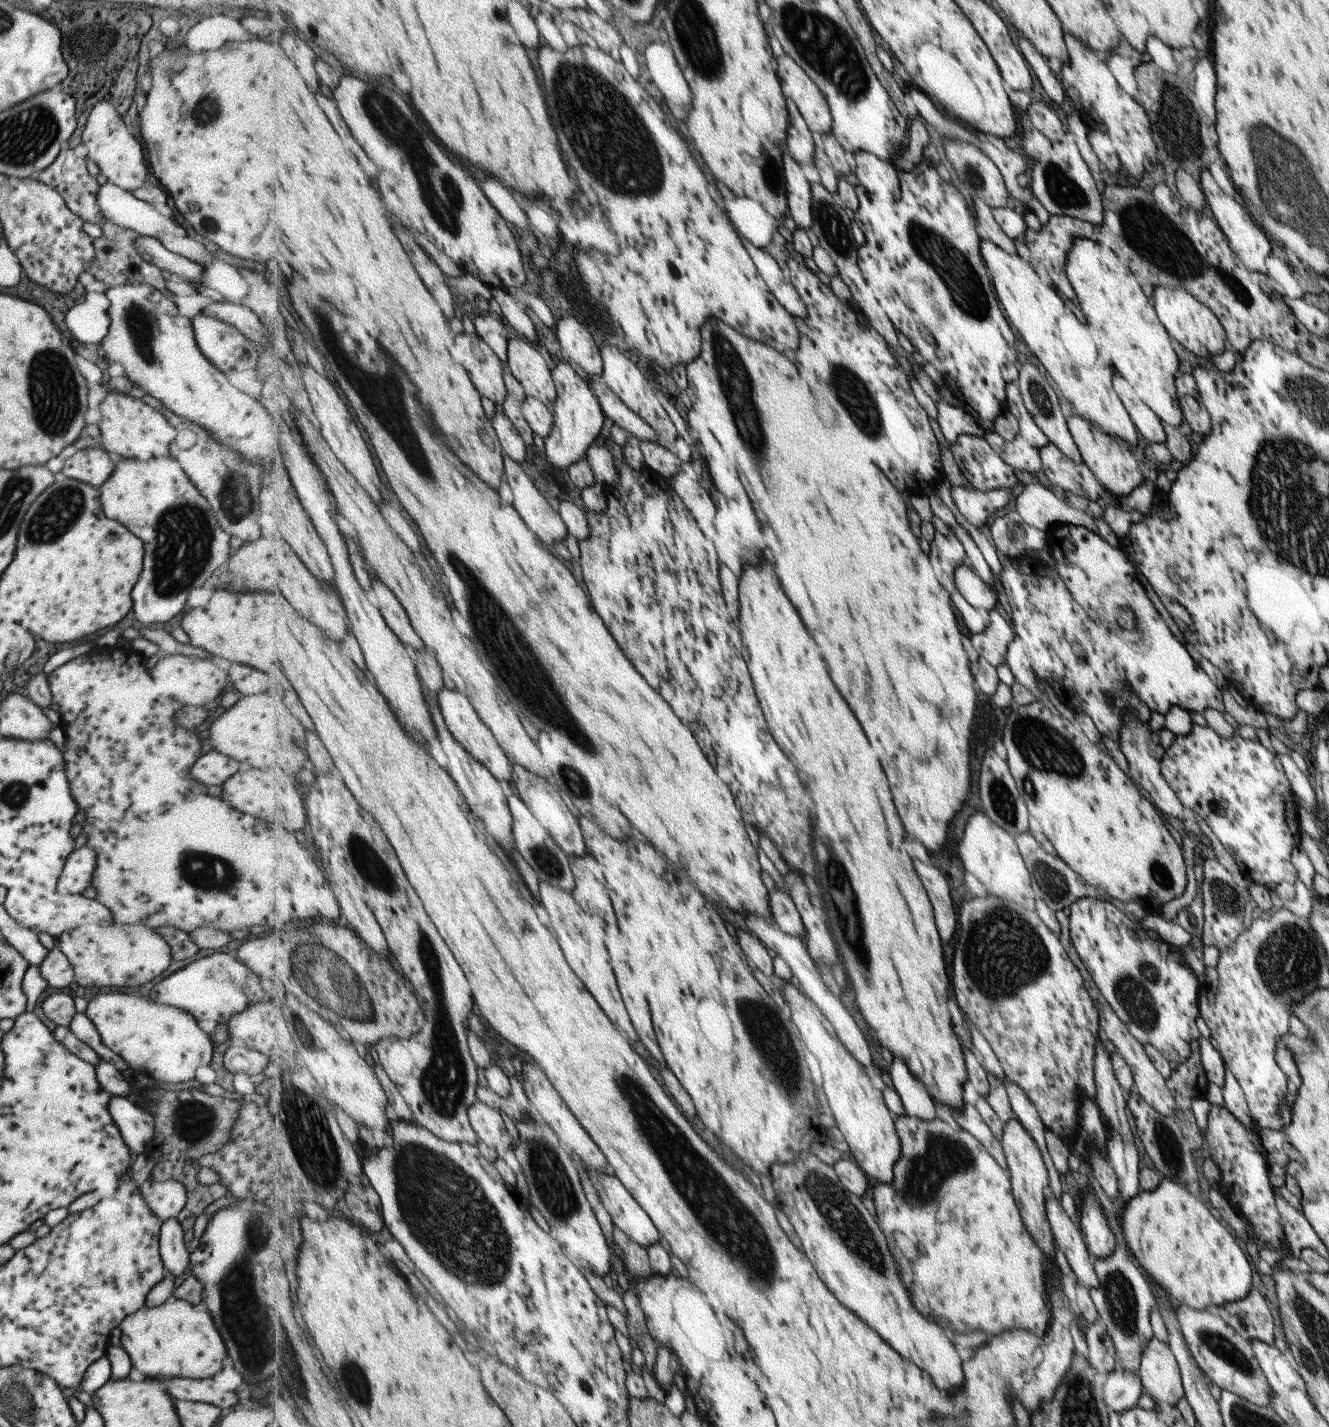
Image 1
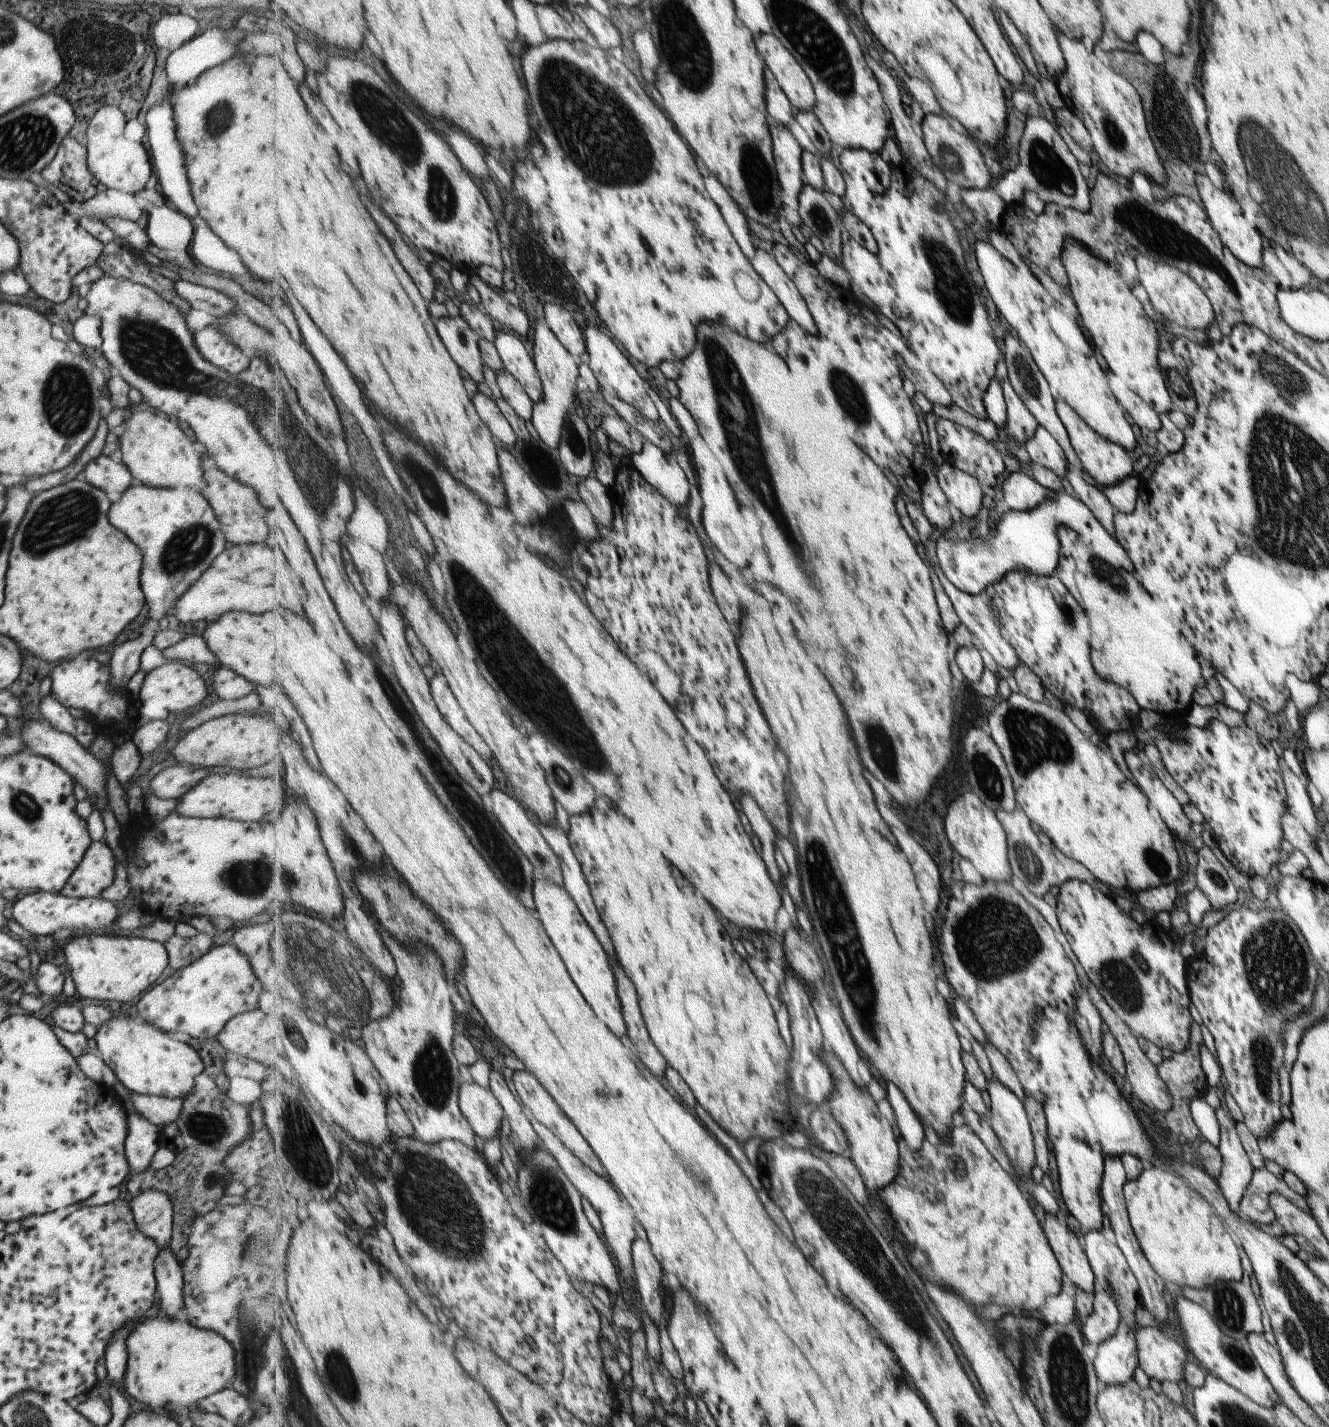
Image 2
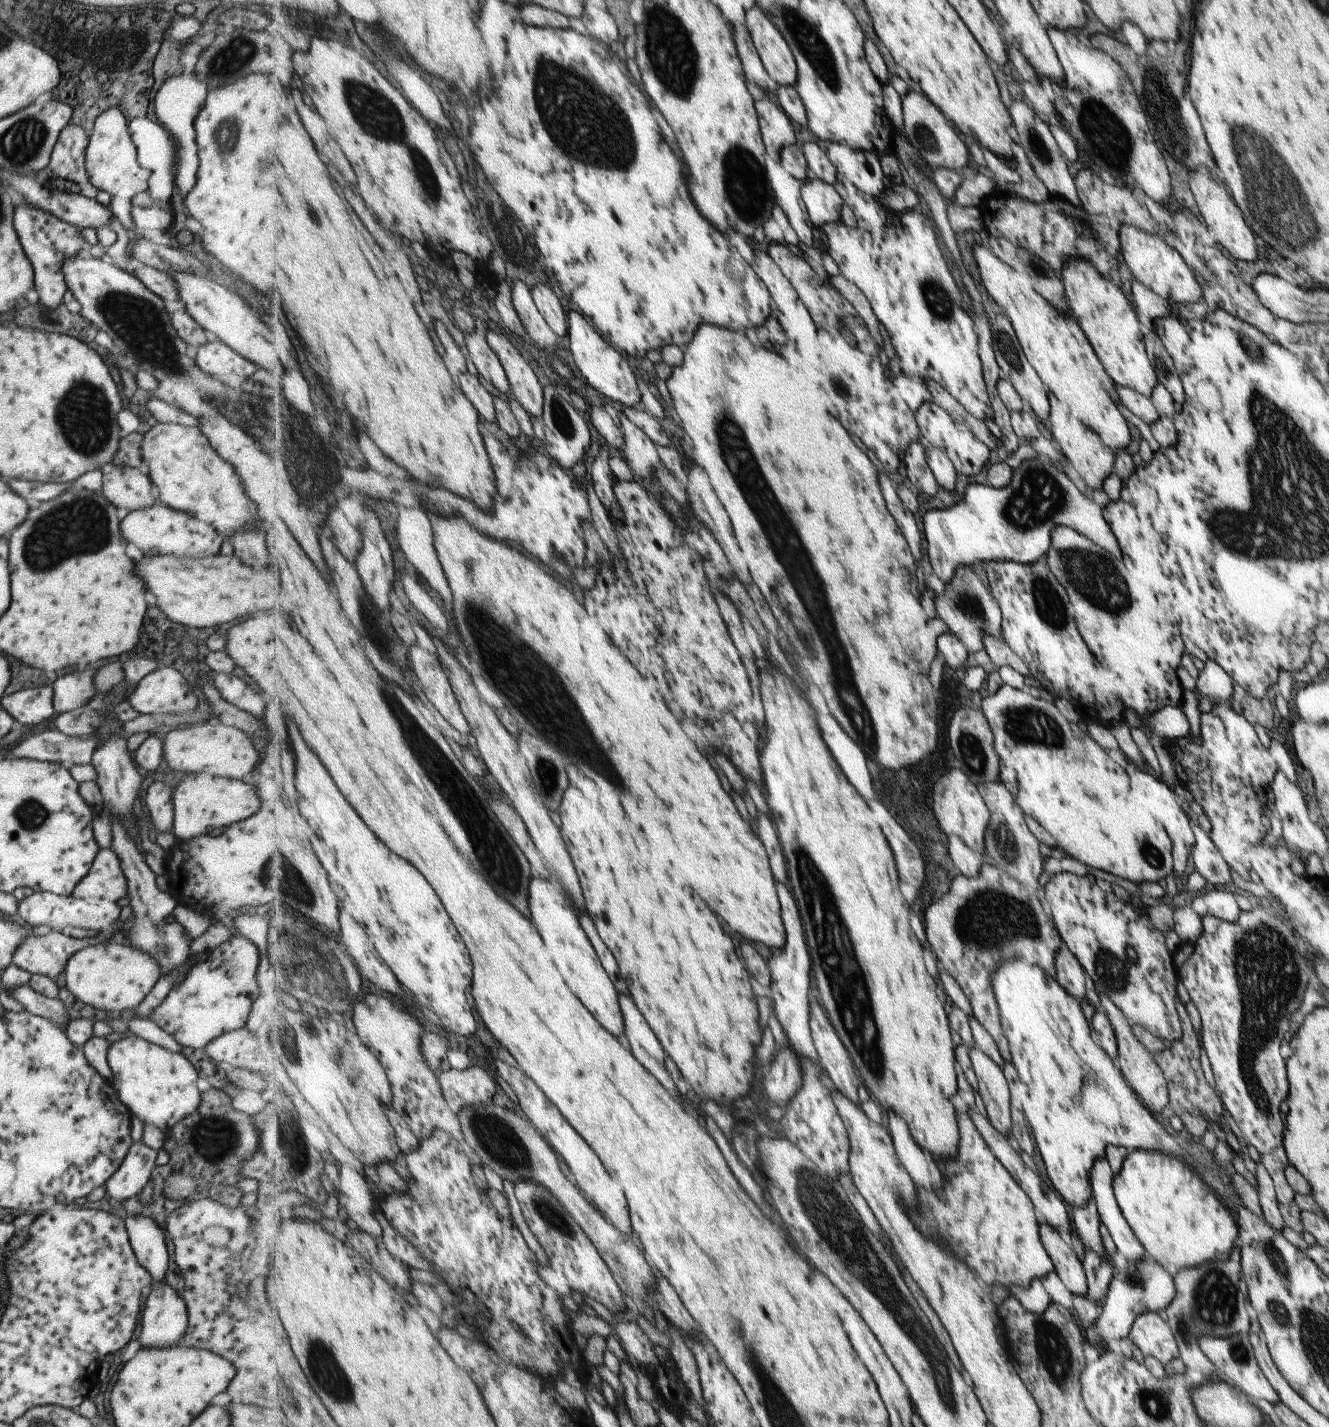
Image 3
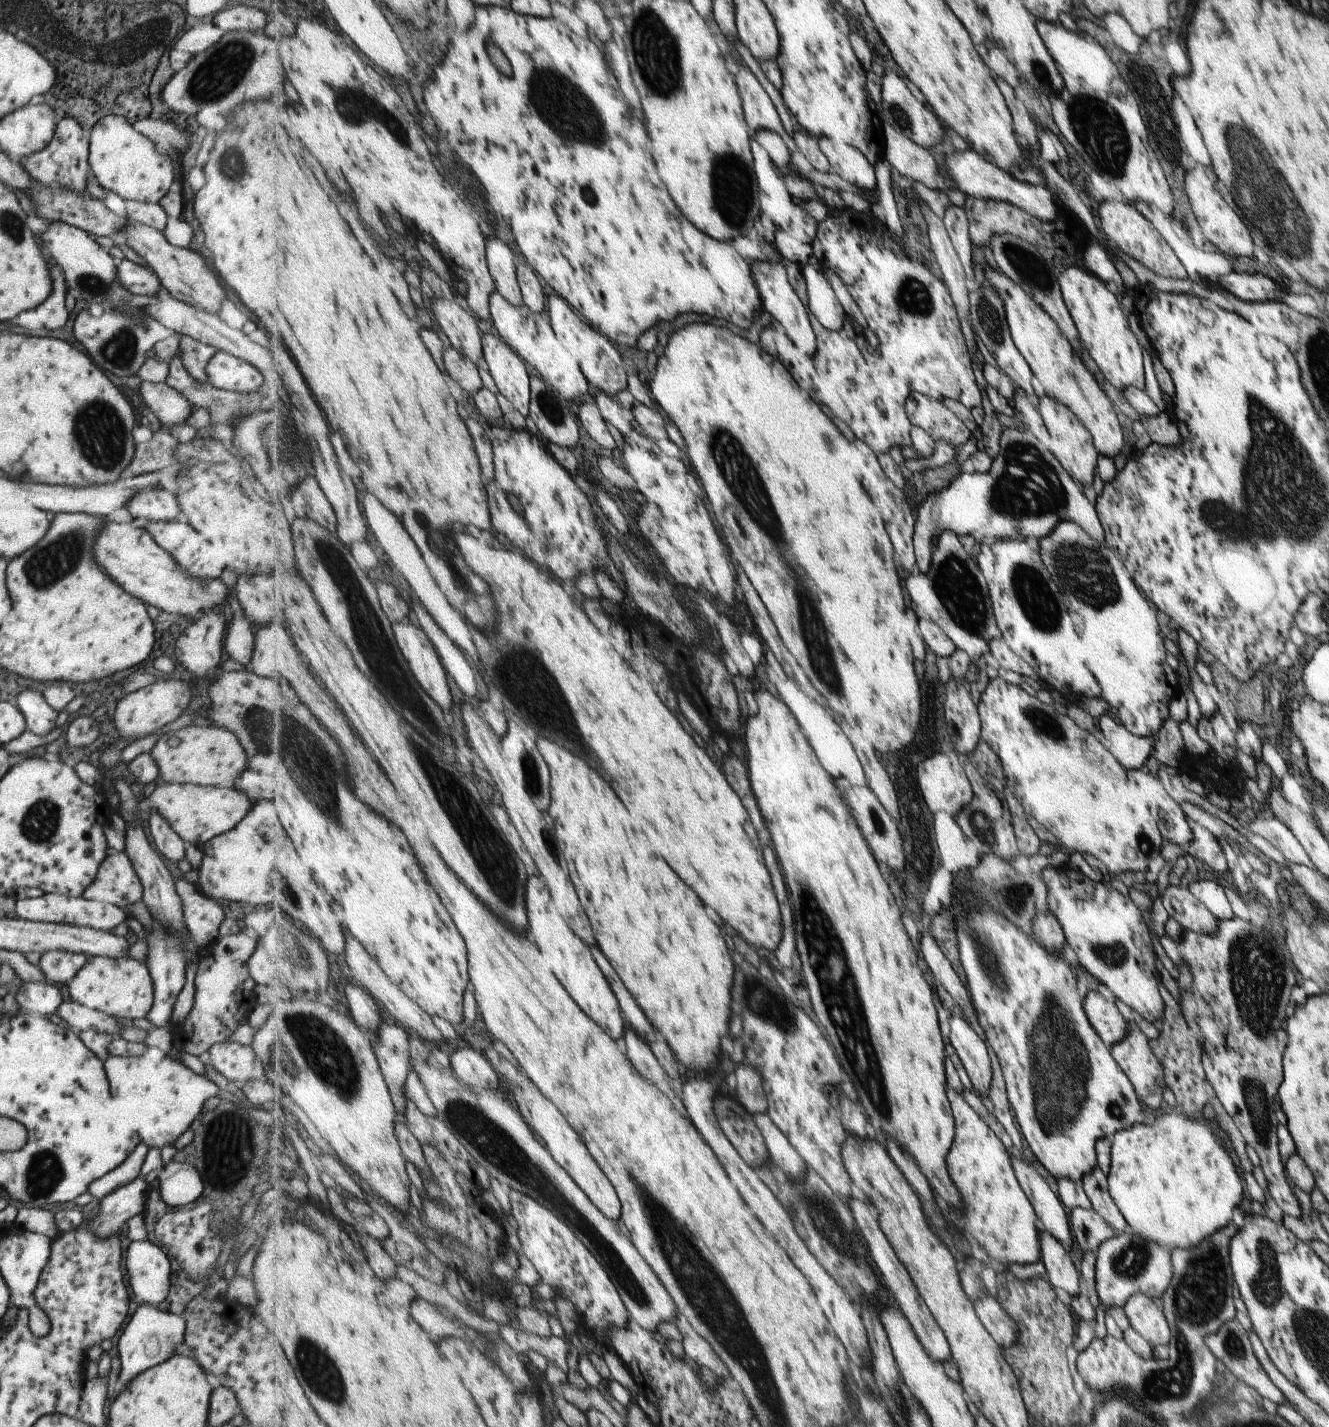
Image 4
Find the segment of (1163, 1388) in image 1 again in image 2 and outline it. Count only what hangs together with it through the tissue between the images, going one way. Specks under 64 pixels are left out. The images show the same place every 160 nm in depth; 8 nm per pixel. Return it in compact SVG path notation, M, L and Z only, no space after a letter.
M1137 1327L1133 1333L1137 1342L1138 1369L1160 1384L1165 1380L1179 1382L1186 1362L1186 1349L1179 1336L1159 1327Z

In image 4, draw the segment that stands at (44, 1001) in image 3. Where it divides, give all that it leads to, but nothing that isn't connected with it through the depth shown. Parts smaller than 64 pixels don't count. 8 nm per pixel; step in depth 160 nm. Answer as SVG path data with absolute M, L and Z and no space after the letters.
M65 997L54 1012L69 1028L84 1031L93 1029L97 1032L115 1032L117 1026L99 1017L98 1012L93 1012L89 1007L83 1006L68 997Z

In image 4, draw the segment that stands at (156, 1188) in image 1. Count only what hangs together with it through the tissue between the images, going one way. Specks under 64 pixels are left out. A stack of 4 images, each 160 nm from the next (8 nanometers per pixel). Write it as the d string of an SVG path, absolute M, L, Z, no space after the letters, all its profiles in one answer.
M131 1241L125 1252L129 1286L137 1304L158 1305L169 1288L169 1260L160 1247L144 1241Z

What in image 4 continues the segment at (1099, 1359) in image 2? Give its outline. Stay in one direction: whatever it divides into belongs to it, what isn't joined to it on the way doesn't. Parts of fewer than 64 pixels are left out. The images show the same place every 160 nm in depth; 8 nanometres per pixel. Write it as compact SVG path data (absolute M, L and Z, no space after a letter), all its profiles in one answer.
M1136 1233L1112 1236L1099 1245L1095 1254L1094 1277L1098 1302L1103 1304L1105 1312L1112 1307L1122 1306L1134 1294L1141 1293L1147 1298L1159 1298L1173 1278L1173 1265L1170 1253L1161 1245L1145 1240Z

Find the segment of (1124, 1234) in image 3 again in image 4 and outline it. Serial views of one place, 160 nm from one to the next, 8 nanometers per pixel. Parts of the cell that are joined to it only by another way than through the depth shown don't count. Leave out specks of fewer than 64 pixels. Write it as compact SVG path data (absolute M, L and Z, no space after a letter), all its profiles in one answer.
M1096 1166L1086 1172L1081 1182L1083 1192L1089 1199L1089 1205L1111 1227L1113 1236L1129 1232L1127 1223L1109 1196L1106 1175L1099 1170L1099 1167Z

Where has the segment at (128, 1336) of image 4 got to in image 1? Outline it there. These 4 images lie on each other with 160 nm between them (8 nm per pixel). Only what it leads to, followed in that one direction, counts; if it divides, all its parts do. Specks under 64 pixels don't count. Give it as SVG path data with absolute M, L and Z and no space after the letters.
M176 1216L163 1219L158 1234L158 1253L164 1270L175 1278L188 1266L188 1250L184 1245L181 1225Z

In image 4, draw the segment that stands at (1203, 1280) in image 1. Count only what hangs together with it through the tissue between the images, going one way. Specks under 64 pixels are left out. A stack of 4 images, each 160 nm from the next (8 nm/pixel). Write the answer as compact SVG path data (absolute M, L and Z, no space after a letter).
M1168 1108L1167 1113L1155 1118L1153 1124L1134 1124L1132 1127L1118 1130L1112 1137L1110 1146L1110 1169L1106 1174L1108 1184L1108 1193L1115 1206L1119 1209L1124 1221L1130 1226L1133 1233L1145 1240L1161 1245L1163 1249L1171 1252L1173 1249L1189 1249L1191 1246L1197 1246L1199 1242L1219 1232L1220 1229L1229 1225L1231 1220L1231 1212L1233 1208L1241 1202L1243 1196L1243 1188L1241 1188L1241 1180L1235 1172L1235 1166L1229 1158L1229 1154L1221 1148L1219 1140L1213 1136L1213 1132L1205 1126L1200 1120L1202 1118L1183 1116L1177 1108Z

